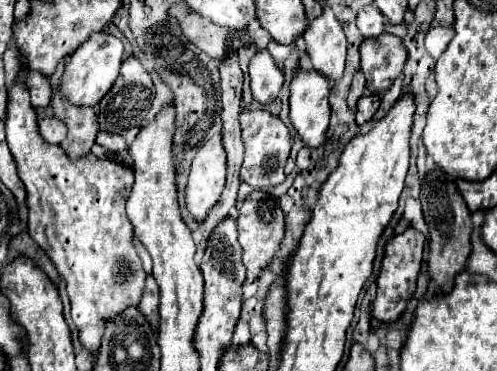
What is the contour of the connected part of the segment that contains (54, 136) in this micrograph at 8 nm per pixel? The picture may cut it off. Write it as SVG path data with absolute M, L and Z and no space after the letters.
M55 117L41 119L39 129L41 129L43 139L47 139L47 143L55 143L55 145L59 145L65 139L65 135L67 135L65 123L59 121L59 119L55 119Z

